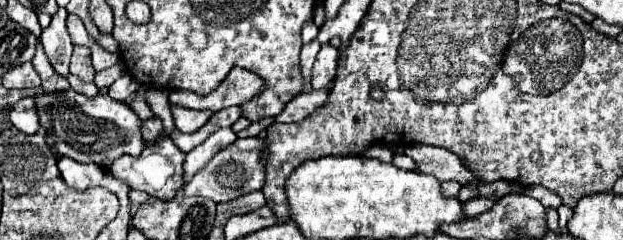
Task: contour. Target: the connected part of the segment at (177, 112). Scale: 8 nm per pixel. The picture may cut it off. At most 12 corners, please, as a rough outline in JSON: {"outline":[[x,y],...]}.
{"outline":[[171,105],[177,129],[193,133],[205,125],[211,111]]}

